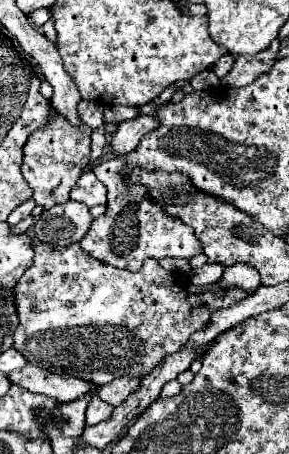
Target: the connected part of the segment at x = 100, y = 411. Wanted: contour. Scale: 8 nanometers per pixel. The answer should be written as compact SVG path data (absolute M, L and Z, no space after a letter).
M94 396L88 404L88 410L86 410L86 424L92 426L92 424L98 424L102 420L106 420L110 414L114 412L114 406L110 406L108 402L100 400L98 396Z

